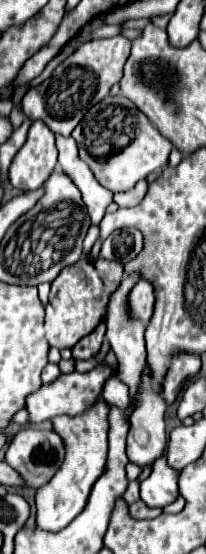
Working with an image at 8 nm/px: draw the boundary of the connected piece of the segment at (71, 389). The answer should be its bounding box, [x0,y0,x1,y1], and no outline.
[26,363,116,423]

